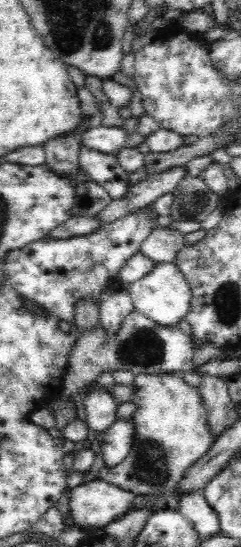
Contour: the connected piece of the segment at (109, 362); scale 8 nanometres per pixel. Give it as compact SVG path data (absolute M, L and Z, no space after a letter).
M137 309L131 310L127 316L123 317L119 328L114 333L107 331L99 321L94 327L83 329L73 341L62 376L61 399L73 399L77 407L77 419L86 423L81 390L95 383L101 373L109 370L129 370L135 375L164 372L183 374L191 370L196 371L198 365L193 362L194 348L192 337L185 335L177 326L161 325Z

